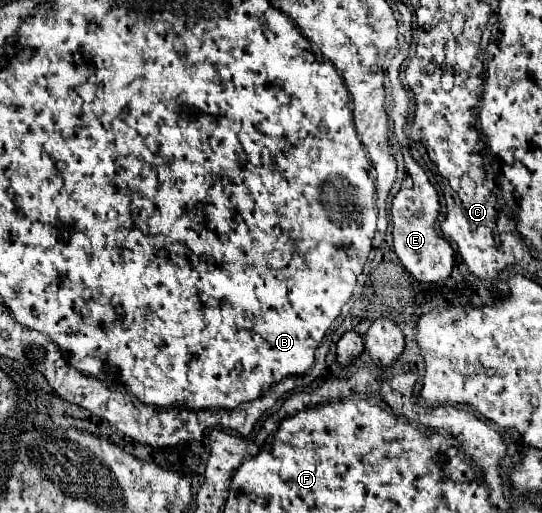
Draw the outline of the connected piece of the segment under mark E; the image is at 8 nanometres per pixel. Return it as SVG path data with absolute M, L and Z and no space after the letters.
M393 88L393 120L395 120L395 130L397 130L397 140L403 148L403 156L405 156L405 182L401 184L401 190L397 192L397 196L393 198L391 204L391 226L393 226L393 248L399 256L399 260L403 262L403 266L419 280L419 282L439 282L443 278L447 278L451 274L453 268L453 248L449 246L447 240L443 240L439 236L439 232L435 230L435 222L439 218L441 206L439 206L439 196L437 190L433 188L433 184L429 182L427 174L423 172L423 168L411 158L409 154L409 140L403 132L403 124L405 124L405 116L409 110L409 96L403 88Z

